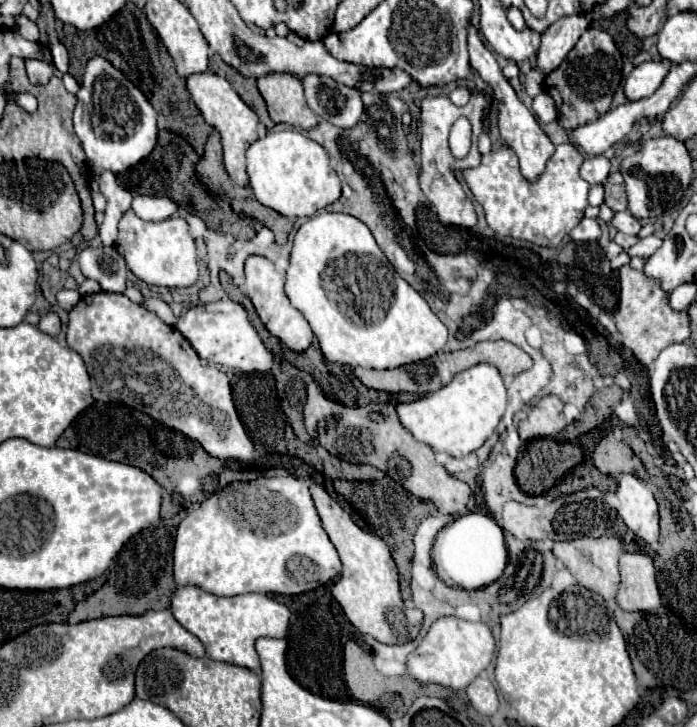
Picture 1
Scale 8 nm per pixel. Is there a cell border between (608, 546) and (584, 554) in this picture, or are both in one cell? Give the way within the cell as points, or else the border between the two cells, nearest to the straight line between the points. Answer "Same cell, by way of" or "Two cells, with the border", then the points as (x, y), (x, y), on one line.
Same cell, by way of (595, 547)

